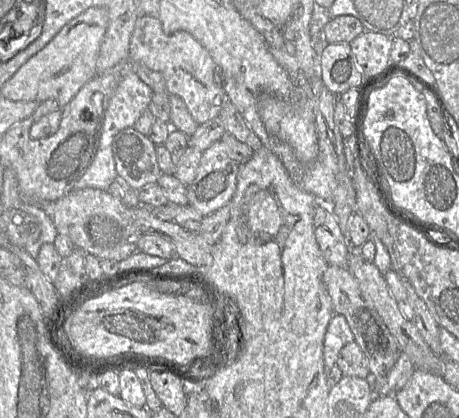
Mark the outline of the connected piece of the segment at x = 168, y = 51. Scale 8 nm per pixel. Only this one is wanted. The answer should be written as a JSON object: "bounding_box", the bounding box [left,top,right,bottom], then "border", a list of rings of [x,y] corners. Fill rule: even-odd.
{"bounding_box":[129,17,228,125],"border":[[[138,17],[130,40],[129,61],[142,63],[153,71],[161,72],[167,93],[181,97],[199,125],[218,116],[228,101],[222,76],[206,48],[186,31],[167,34],[155,17]]]}

